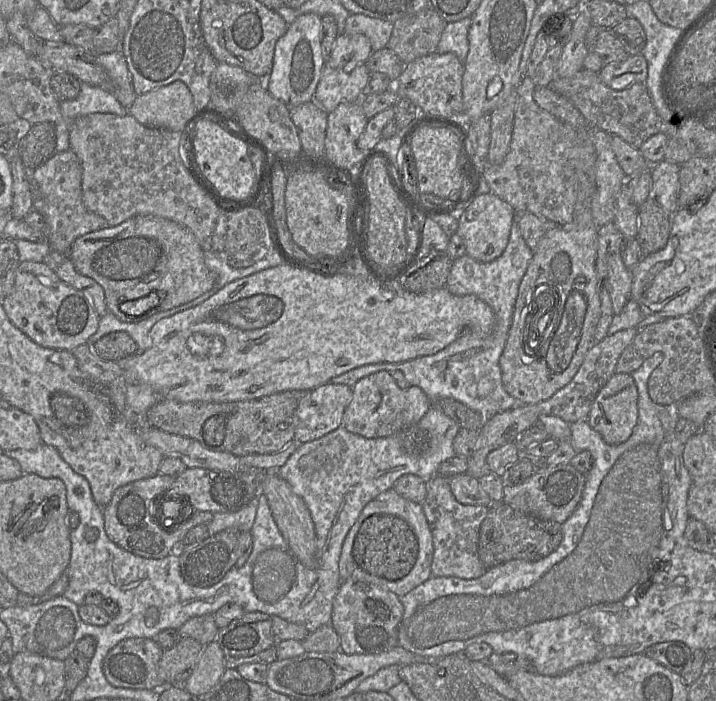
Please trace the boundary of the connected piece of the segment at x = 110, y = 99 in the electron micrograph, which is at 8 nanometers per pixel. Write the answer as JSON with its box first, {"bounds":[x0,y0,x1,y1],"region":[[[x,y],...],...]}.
{"bounds":[56,82,128,152],"region":[[[81,82],[80,92],[75,99],[60,101],[62,119],[56,126],[56,152],[70,149],[69,131],[79,116],[91,113],[112,113],[125,116],[128,109],[120,104],[113,93],[100,87]]]}

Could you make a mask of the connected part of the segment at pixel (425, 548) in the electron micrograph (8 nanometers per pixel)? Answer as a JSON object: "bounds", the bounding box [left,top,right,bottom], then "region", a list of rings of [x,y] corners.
{"bounds":[341,488,432,597],"region":[[[394,488],[380,493],[362,509],[342,545],[341,581],[359,579],[385,588],[399,597],[432,576],[432,533],[421,503],[400,496]]]}

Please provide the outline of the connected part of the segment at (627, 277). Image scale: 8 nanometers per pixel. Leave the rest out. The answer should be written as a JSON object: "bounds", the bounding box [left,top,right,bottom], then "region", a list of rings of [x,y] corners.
{"bounds":[608,253,632,314],"region":[[[621,253],[608,258],[608,291],[614,314],[619,314],[630,299],[632,274],[624,264]]]}

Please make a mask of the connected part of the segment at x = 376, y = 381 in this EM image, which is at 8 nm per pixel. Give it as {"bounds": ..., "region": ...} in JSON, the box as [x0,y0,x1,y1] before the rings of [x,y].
{"bounds":[343,371,431,438],"region":[[[388,371],[361,378],[352,388],[352,398],[343,415],[343,426],[366,438],[389,437],[416,425],[431,407],[430,398],[418,386],[401,389]]]}

